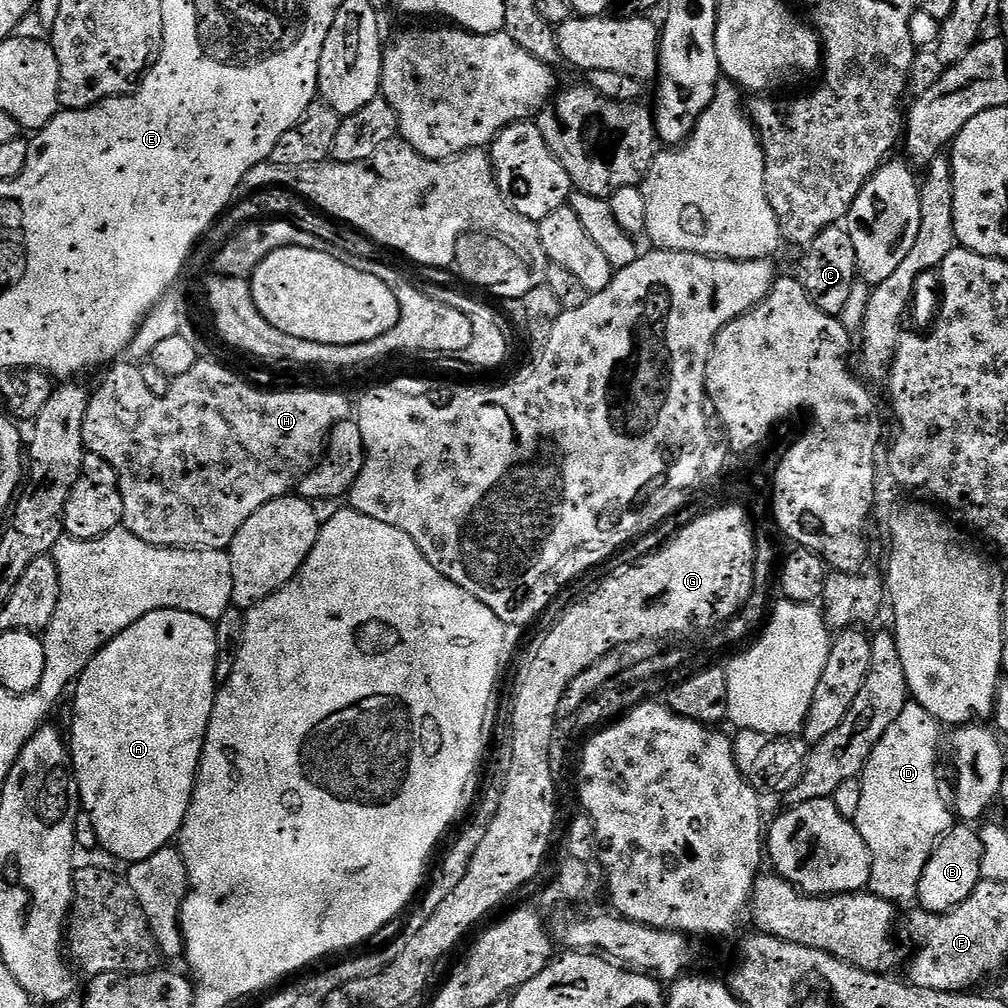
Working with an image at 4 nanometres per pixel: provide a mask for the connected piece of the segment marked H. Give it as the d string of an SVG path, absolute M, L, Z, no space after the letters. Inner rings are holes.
M201 358L190 374L177 376L172 381L172 389L164 396L154 394L150 386L146 386L144 373L138 367L125 362L115 363L108 371L108 377L104 385L97 392L91 393L88 409L84 415L82 434L84 435L84 447L89 453L96 455L97 461L108 464L116 472L118 486L122 494L122 510L124 511L124 531L142 538L142 542L150 542L150 546L159 548L205 548L206 550L225 551L232 547L234 534L242 530L246 518L250 514L258 514L266 502L277 500L289 495L299 485L300 481L316 467L325 451L328 443L328 433L334 425L349 419L354 412L354 404L351 404L340 392L315 392L312 388L304 388L301 392L263 392L244 380L239 380L228 368L208 358Z

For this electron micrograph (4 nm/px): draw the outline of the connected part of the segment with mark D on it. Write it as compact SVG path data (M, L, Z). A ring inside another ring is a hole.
M910 702L903 708L902 713L899 714L893 726L890 726L886 734L884 734L882 739L879 740L879 745L871 752L871 758L868 759L867 766L864 768L862 773L862 803L858 808L858 814L854 816L852 820L856 825L856 828L860 830L861 834L863 834L863 838L867 841L869 847L872 847L873 849L872 882L870 885L871 891L875 892L876 895L886 897L887 900L893 902L901 902L900 900L910 899L913 901L917 897L923 870L925 870L929 858L940 841L951 832L956 824L955 813L953 812L949 801L947 804L942 788L938 782L937 766L938 750L940 748L940 731L942 731L942 726L939 721L934 719L933 716L921 706L921 704Z

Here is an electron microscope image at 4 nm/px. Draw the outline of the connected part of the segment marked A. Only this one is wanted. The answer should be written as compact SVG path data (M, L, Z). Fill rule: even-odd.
M154 610L154 614L146 614L146 618L138 618L134 626L126 626L122 634L109 640L104 649L86 666L86 670L75 681L76 701L72 704L72 736L70 732L70 751L72 767L76 780L80 784L80 803L88 819L97 831L99 847L110 854L116 854L130 865L150 858L150 854L158 854L158 850L169 847L179 837L180 827L188 813L188 807L194 794L196 775L200 769L200 759L204 749L204 739L210 726L210 714L214 710L214 702L218 685L216 682L216 663L218 662L218 642L216 641L216 625L206 618L198 618L198 614L190 614L186 610Z

